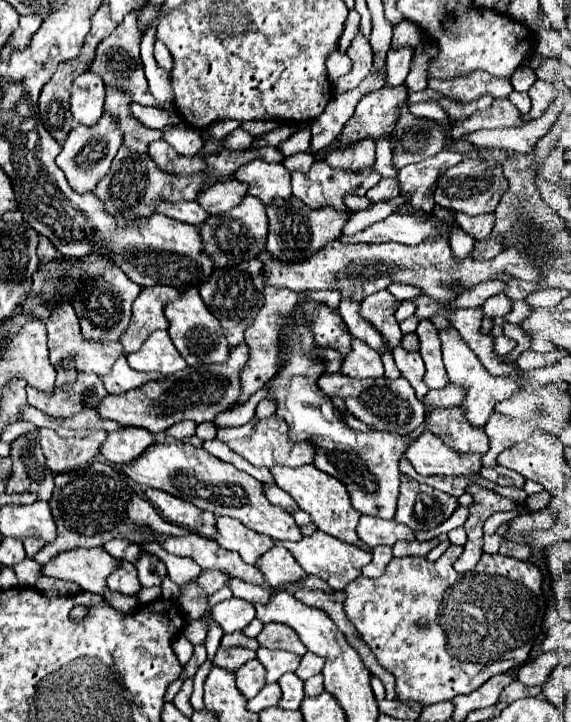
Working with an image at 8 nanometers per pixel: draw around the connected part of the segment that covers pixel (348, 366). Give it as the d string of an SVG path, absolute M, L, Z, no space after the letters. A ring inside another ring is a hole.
M354 337L352 349L346 355L340 373L346 373L356 379L366 379L366 377L380 377L384 373L384 367L382 367L380 355L364 341Z

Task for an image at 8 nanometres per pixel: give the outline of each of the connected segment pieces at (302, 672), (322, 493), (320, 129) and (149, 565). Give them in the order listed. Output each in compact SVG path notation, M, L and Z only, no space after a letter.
M308 651L308 653L302 657L302 661L300 661L298 669L296 669L296 675L298 675L302 681L310 679L310 677L314 677L314 675L318 675L318 673L322 671L324 661L326 661L324 657L318 657L318 655L314 655L314 653Z
M302 465L296 469L294 467L272 467L270 473L272 473L276 485L292 495L292 499L300 505L300 509L304 509L312 517L312 521L318 525L320 531L326 531L328 535L332 535L344 543L370 551L370 547L366 547L356 535L356 525L358 525L360 513L350 505L350 495L346 493L346 487L336 477L322 473L314 465Z
M382 69L378 75L370 73L356 89L352 89L348 93L342 93L342 95L336 95L330 101L330 105L326 105L322 117L314 119L310 125L312 133L311 153L316 155L318 151L330 147L336 141L342 125L352 117L356 103L366 93L372 93L376 89L382 89L384 87L384 79L386 79L386 69Z
M141 551L136 563L138 579L143 587L152 587L160 585L160 581L168 575L164 563L156 557L145 551Z

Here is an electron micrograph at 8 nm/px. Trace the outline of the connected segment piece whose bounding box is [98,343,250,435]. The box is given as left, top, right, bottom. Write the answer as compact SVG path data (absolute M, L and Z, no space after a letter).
M244 343L232 347L230 359L224 365L196 365L186 367L174 375L168 375L164 381L150 381L138 389L132 389L122 395L108 395L102 399L98 413L104 419L112 419L122 427L144 427L150 433L164 433L168 427L178 421L192 419L196 423L214 421L214 417L230 409L240 397L240 371L250 359L250 349Z

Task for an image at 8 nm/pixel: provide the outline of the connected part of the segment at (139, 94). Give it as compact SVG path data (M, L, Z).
M136 9L134 13L126 15L126 21L122 21L122 25L116 27L116 31L112 35L108 35L96 49L96 59L90 67L92 73L98 73L104 79L104 85L108 89L116 89L120 93L126 93L132 97L134 103L140 105L150 105L150 107L162 107L165 111L174 111L173 99L160 103L148 91L148 83L144 77L144 65L140 61L140 41L142 41L142 29L140 29L140 21L138 15L144 11Z

